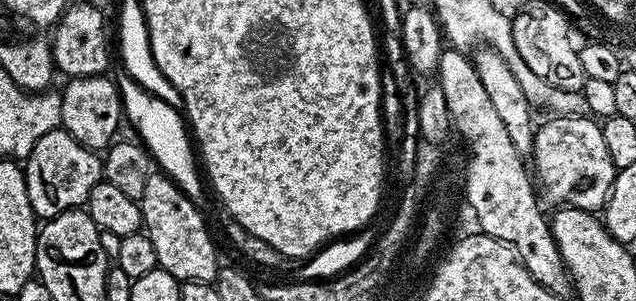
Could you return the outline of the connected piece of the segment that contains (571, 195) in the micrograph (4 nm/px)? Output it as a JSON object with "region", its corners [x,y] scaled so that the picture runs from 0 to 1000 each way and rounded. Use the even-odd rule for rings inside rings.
{"region":[[[882,379],[863,409],[841,425],[833,542],[849,578],[855,635],[874,681],[892,681],[937,708],[956,668],[972,558],[959,535],[953,465],[947,458],[943,409],[923,379]],[[838,542],[838,548],[836,548]]]}

